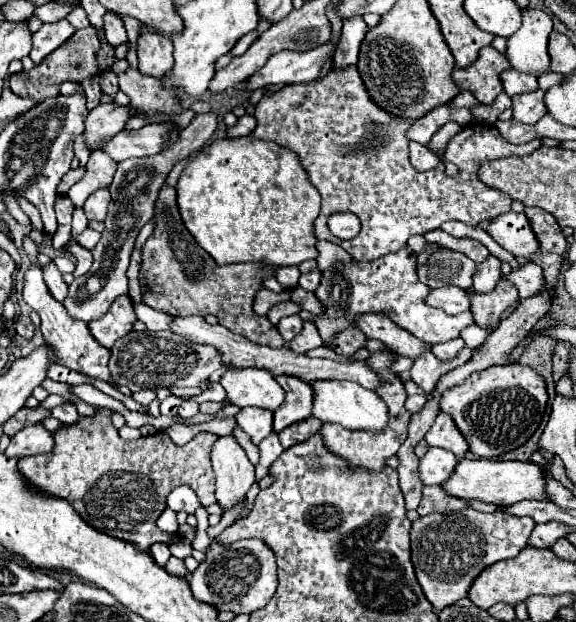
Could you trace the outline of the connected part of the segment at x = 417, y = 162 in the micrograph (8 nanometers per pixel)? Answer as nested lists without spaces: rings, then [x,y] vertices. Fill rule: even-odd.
[[[411,141],[409,143],[409,149],[411,149],[411,165],[417,169],[417,171],[431,171],[431,169],[435,169],[437,165],[439,165],[439,155],[433,151],[433,149],[429,149],[429,147],[425,147],[425,145],[419,145],[419,143],[415,143],[415,141]]]

